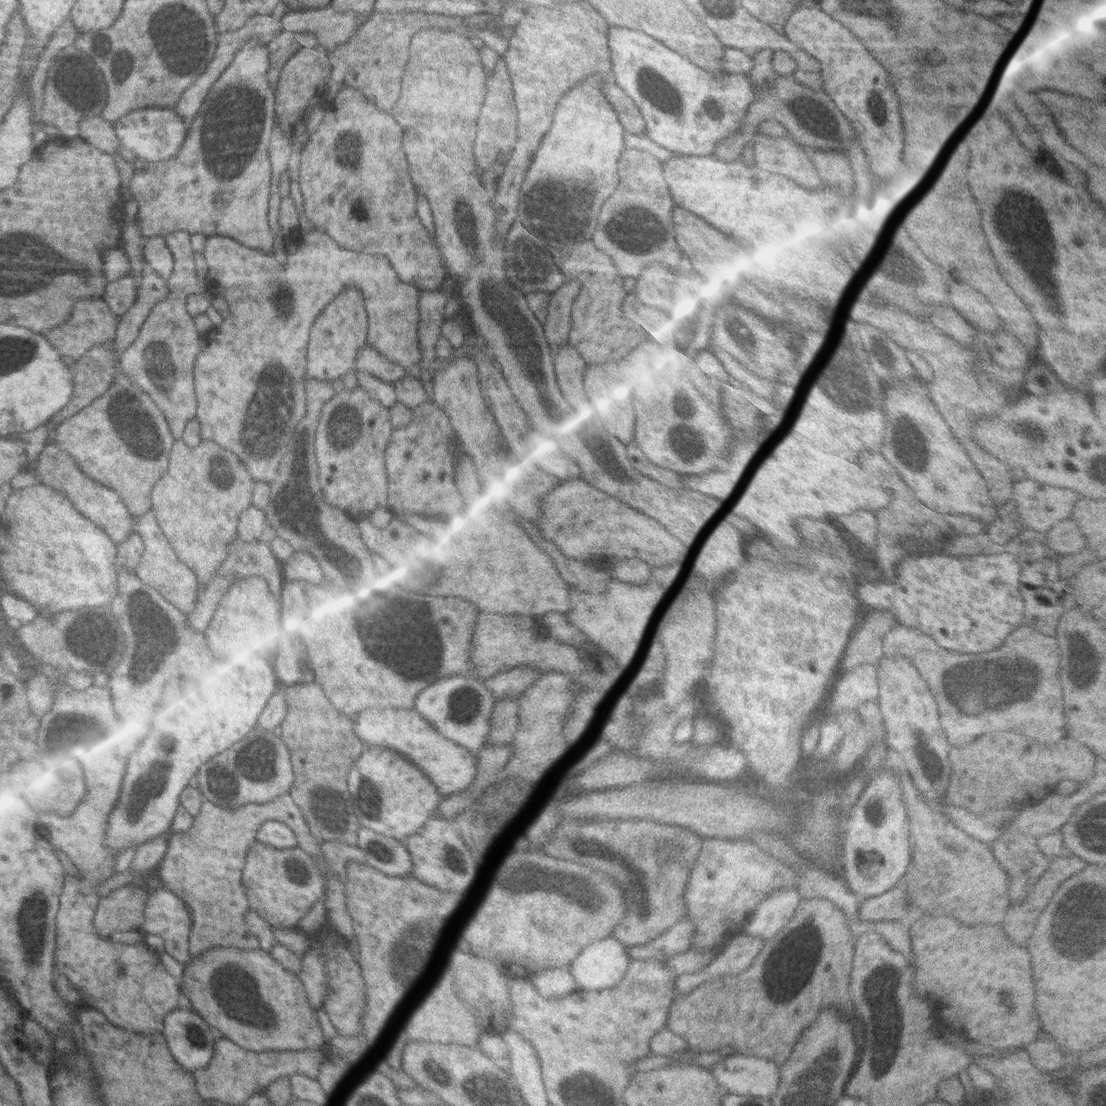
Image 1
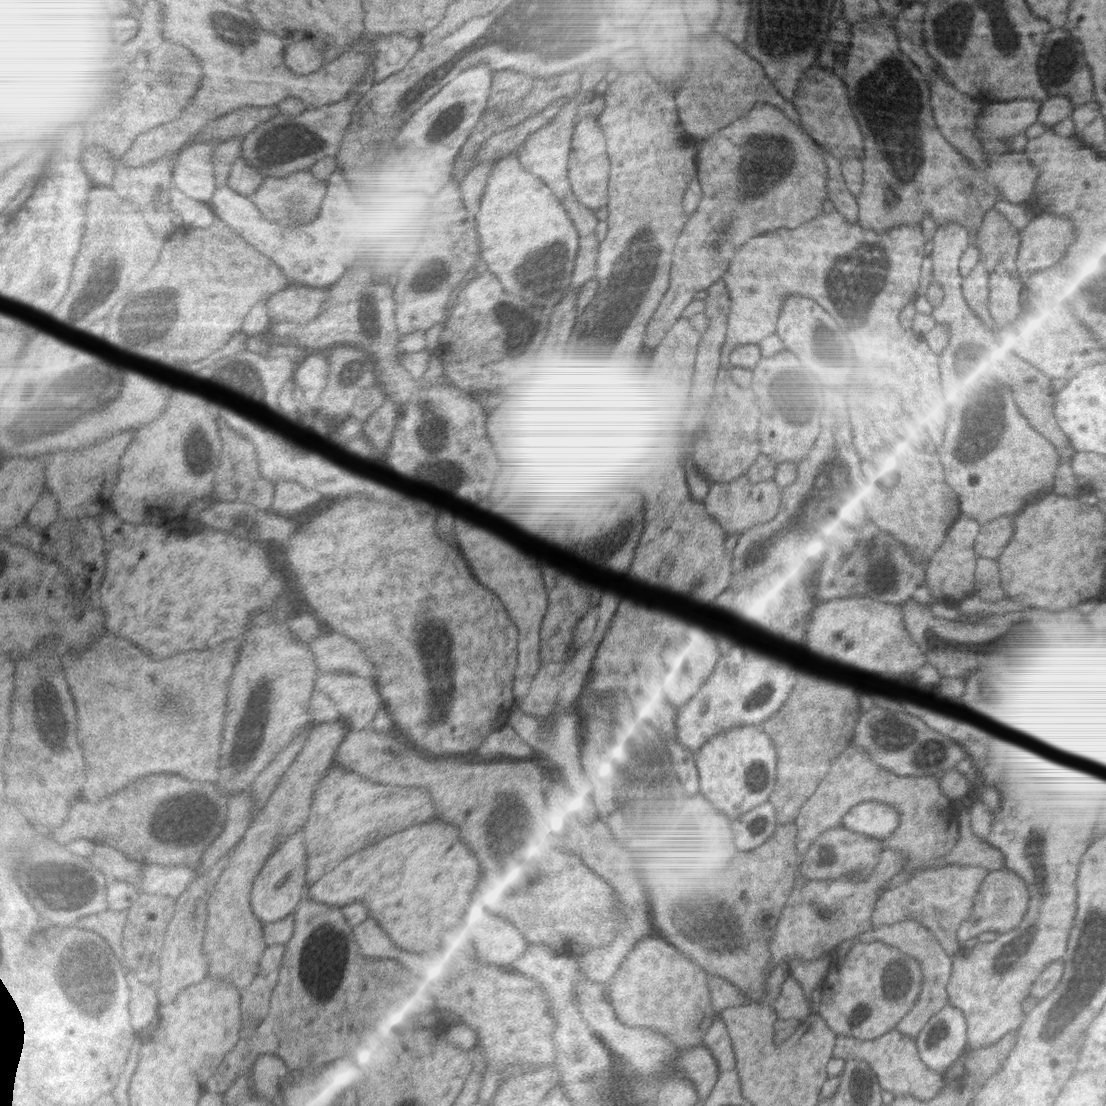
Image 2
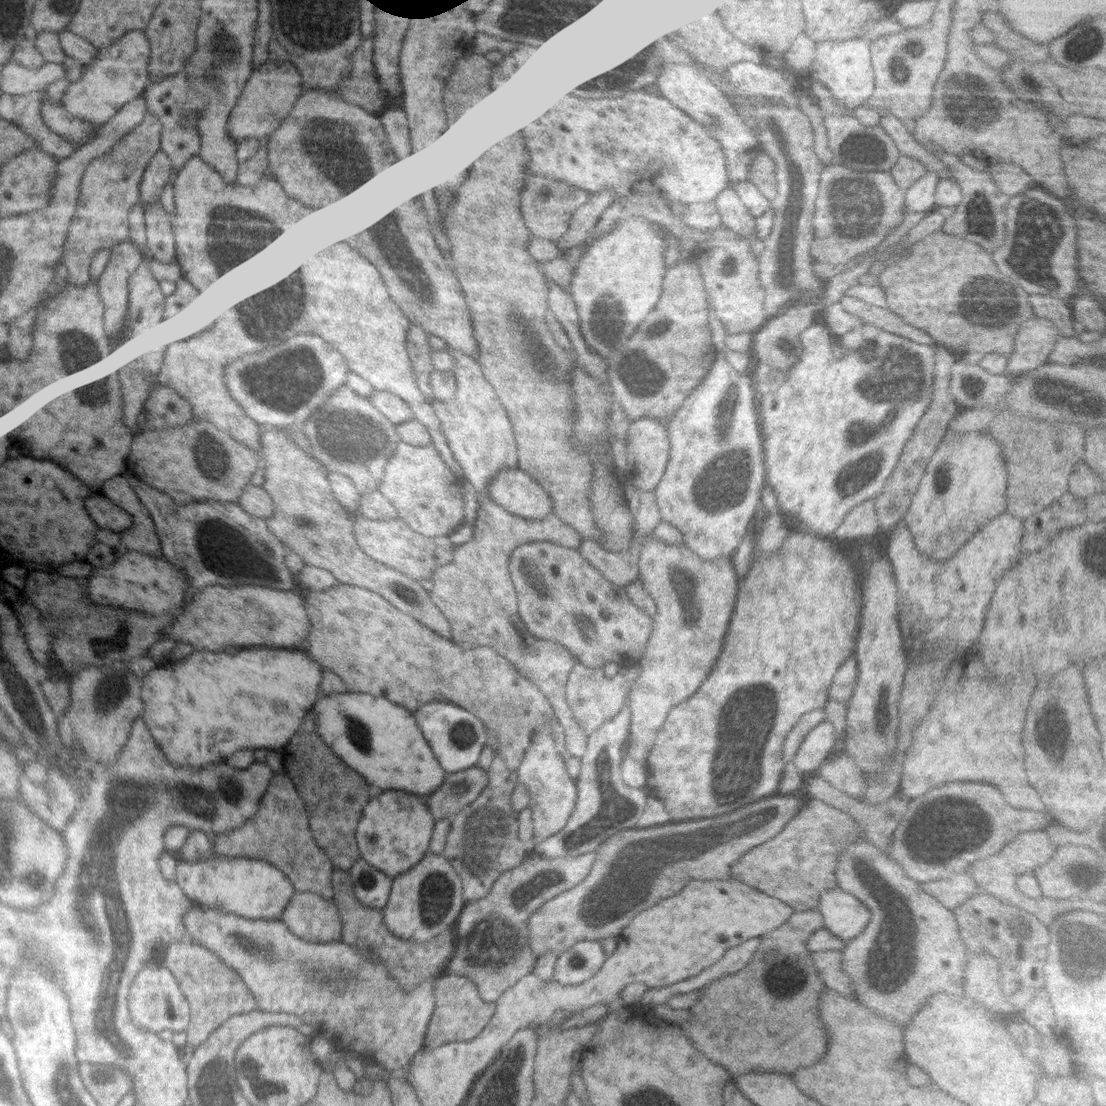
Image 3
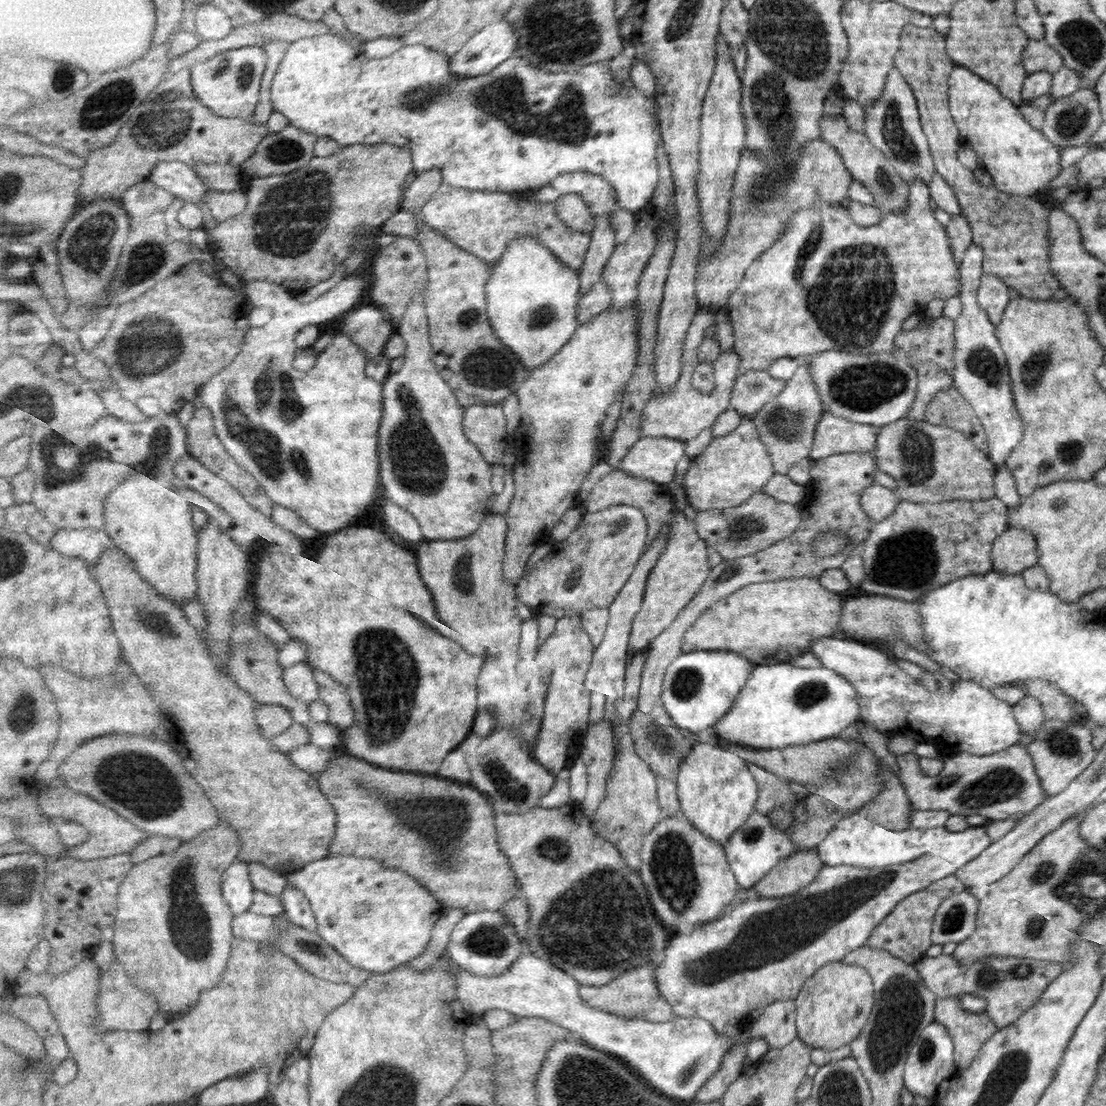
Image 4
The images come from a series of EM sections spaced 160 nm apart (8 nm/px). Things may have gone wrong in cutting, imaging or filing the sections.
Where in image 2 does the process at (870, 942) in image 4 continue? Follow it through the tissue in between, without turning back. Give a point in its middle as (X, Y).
(943, 898)

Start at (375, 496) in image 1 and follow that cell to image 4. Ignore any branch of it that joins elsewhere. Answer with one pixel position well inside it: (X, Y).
(787, 423)

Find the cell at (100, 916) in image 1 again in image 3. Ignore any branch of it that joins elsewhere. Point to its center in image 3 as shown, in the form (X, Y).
(155, 999)

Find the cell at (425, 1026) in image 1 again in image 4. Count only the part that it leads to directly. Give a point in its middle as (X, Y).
(633, 997)

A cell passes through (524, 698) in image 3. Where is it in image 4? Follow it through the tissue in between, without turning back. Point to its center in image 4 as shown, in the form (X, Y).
(768, 620)

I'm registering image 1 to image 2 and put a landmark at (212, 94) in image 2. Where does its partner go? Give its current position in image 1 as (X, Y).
(867, 65)

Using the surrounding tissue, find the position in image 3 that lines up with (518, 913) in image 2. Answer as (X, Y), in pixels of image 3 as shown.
(570, 940)

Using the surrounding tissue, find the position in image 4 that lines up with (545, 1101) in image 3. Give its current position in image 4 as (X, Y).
(513, 1087)

